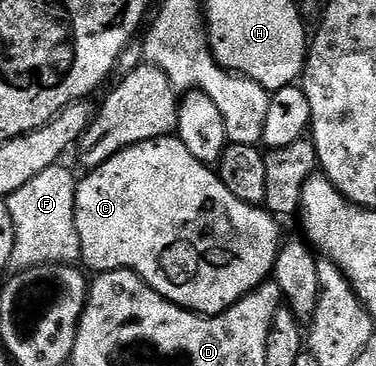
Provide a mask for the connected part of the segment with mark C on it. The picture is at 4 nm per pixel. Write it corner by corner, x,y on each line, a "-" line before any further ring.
176,135
161,136
158,140
148,140
132,144
121,152
116,152
106,164
98,168
86,171
77,181
77,193
75,194
75,230
79,230
79,246
81,247
80,263
90,273
113,272
117,268
128,268
130,272
139,274
161,296
165,296
173,304
181,308
187,308
202,316
218,316
225,312
235,302
242,300
249,292
254,292
261,284
266,283
273,276
273,267
277,261
277,253
281,251
283,237
278,217
271,215
264,207
247,202
239,202
231,190
222,182
220,175
210,165
199,162
187,150
185,143

